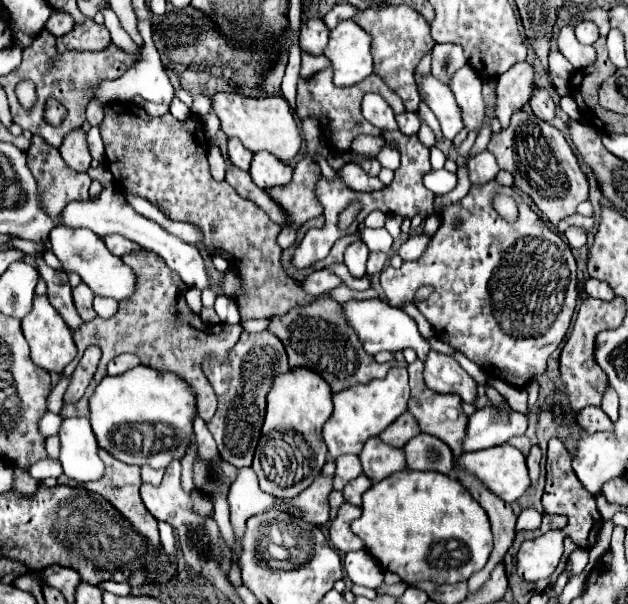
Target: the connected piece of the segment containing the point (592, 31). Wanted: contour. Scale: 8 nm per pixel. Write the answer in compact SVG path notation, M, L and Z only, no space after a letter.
M582 22L576 26L576 38L582 44L594 44L598 40L598 28L594 22Z

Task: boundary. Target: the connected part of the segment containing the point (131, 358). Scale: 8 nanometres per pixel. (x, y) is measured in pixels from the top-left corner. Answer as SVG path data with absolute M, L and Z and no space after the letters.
M120 354L108 364L108 376L118 376L124 374L130 368L136 368L140 364L140 358L134 354Z

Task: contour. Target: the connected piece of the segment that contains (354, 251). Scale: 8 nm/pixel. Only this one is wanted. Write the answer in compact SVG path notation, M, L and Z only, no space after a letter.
M352 242L344 252L344 264L348 266L350 274L354 278L366 276L366 260L368 260L368 248L364 242Z

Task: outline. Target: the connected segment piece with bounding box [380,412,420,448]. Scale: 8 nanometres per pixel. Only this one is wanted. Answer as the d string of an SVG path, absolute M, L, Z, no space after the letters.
M404 412L398 420L394 420L382 434L380 438L396 448L402 448L410 438L420 434L420 426L416 422L416 418L412 418L410 412Z

